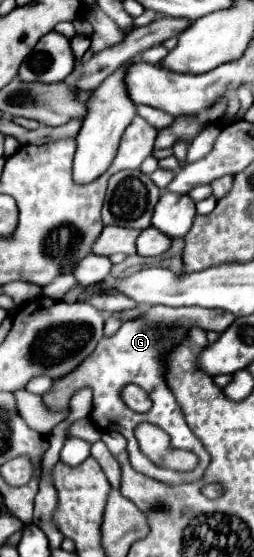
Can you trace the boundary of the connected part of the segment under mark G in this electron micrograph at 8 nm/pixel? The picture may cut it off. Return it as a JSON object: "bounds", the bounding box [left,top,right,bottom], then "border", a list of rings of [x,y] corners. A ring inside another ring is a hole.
{"bounds":[42,307,236,485],"border":[[[148,307],[144,309],[138,317],[134,319],[126,319],[122,321],[120,329],[112,335],[112,337],[104,337],[96,349],[68,375],[56,379],[52,383],[52,389],[46,391],[42,395],[44,405],[52,411],[66,411],[70,397],[82,389],[82,387],[90,387],[92,389],[92,411],[90,411],[90,419],[92,423],[102,429],[102,419],[108,421],[110,429],[122,433],[128,439],[128,455],[130,455],[130,463],[132,467],[156,481],[162,481],[166,485],[180,485],[180,483],[190,483],[190,481],[200,481],[208,463],[210,463],[210,455],[204,449],[204,445],[196,439],[196,435],[190,431],[190,427],[186,425],[184,413],[180,409],[180,405],[176,403],[170,387],[166,385],[164,379],[164,357],[166,353],[178,345],[178,343],[186,343],[188,337],[188,329],[192,327],[200,327],[204,331],[218,331],[222,333],[224,329],[228,329],[228,325],[232,325],[236,317],[232,317],[232,313],[224,313],[218,309],[200,309],[200,307]],[[128,383],[136,383],[142,389],[148,391],[150,399],[152,399],[152,409],[148,413],[132,413],[126,411],[122,399],[120,399],[120,391],[124,385]],[[138,423],[154,423],[158,427],[162,427],[168,435],[170,435],[170,447],[172,449],[186,449],[192,451],[200,457],[200,465],[196,467],[196,471],[192,473],[174,473],[174,471],[146,471],[146,455],[140,453],[138,449],[138,441],[134,437],[134,427]]]}

